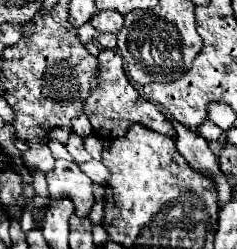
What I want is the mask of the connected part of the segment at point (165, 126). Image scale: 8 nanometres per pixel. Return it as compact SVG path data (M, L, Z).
M100 50L97 58L99 58L99 86L93 90L93 94L90 94L83 105L83 112L87 114L95 134L101 136L103 140L113 140L117 136L123 136L127 128L137 122L155 132L175 138L175 130L171 128L169 120L163 116L163 112L155 104L147 100L147 108L143 108L145 98L141 98L139 92L127 80L120 55L112 50Z

